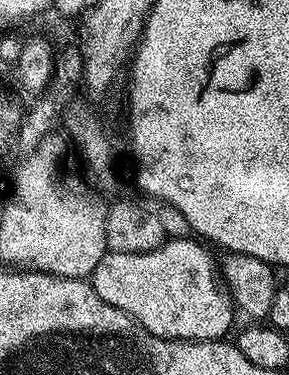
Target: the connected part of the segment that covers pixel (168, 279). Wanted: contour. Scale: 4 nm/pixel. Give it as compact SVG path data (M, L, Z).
M168 239L149 253L105 253L92 272L92 290L155 337L165 337L168 341L227 338L234 314L233 302L217 283L214 261L212 265L211 255L203 249L205 246L199 240L191 240Z

